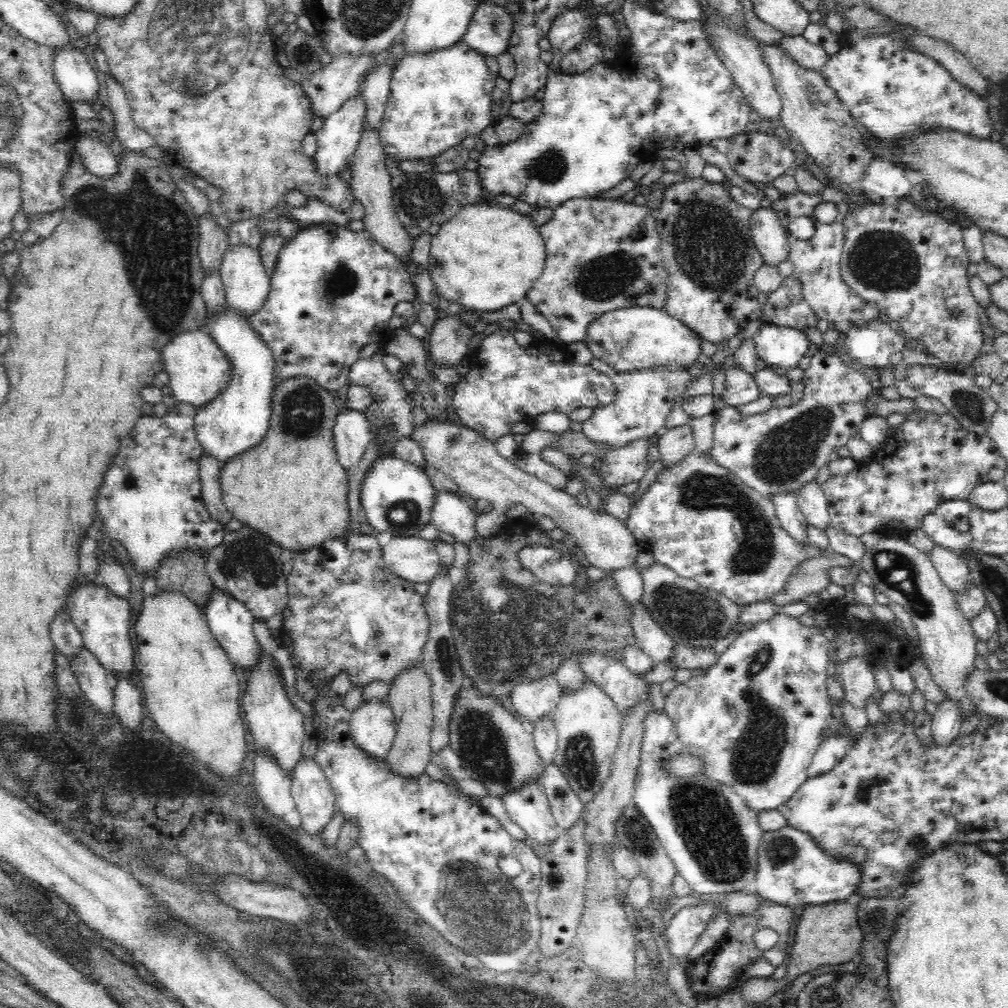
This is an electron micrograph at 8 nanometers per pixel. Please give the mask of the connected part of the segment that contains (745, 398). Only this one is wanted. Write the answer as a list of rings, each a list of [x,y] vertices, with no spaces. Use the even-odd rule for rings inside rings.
[[[736,366],[724,372],[724,384],[726,388],[722,390],[722,400],[726,406],[740,408],[744,404],[750,404],[762,396],[756,380],[752,374],[738,370]]]

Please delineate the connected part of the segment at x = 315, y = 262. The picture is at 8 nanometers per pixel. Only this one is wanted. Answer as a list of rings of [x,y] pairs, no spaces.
[[[338,224],[302,226],[300,232],[284,244],[278,264],[270,278],[270,294],[266,304],[248,320],[260,340],[274,356],[274,382],[282,384],[294,376],[308,376],[328,392],[348,384],[350,368],[366,344],[390,340],[388,322],[398,302],[414,302],[416,286],[412,272],[402,266],[368,230],[352,232]]]

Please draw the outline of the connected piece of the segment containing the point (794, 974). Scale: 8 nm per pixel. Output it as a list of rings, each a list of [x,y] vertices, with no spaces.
[[[838,902],[838,904],[822,904],[822,906],[806,906],[800,922],[798,922],[798,932],[796,940],[790,950],[790,962],[786,966],[788,974],[782,980],[772,980],[772,978],[750,978],[742,986],[742,1000],[748,1004],[762,1004],[768,998],[772,998],[778,992],[784,992],[786,986],[790,986],[796,978],[810,974],[818,970],[820,966],[828,964],[848,964],[854,962],[854,954],[864,942],[864,934],[860,930],[860,918],[858,918],[858,906],[852,906],[848,902]]]

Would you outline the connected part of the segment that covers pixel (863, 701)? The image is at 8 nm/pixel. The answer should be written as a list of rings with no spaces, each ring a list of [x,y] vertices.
[[[850,658],[840,668],[840,676],[846,692],[846,702],[850,702],[852,708],[864,710],[868,706],[868,700],[878,690],[874,682],[874,674],[870,672],[870,666],[860,658]]]

